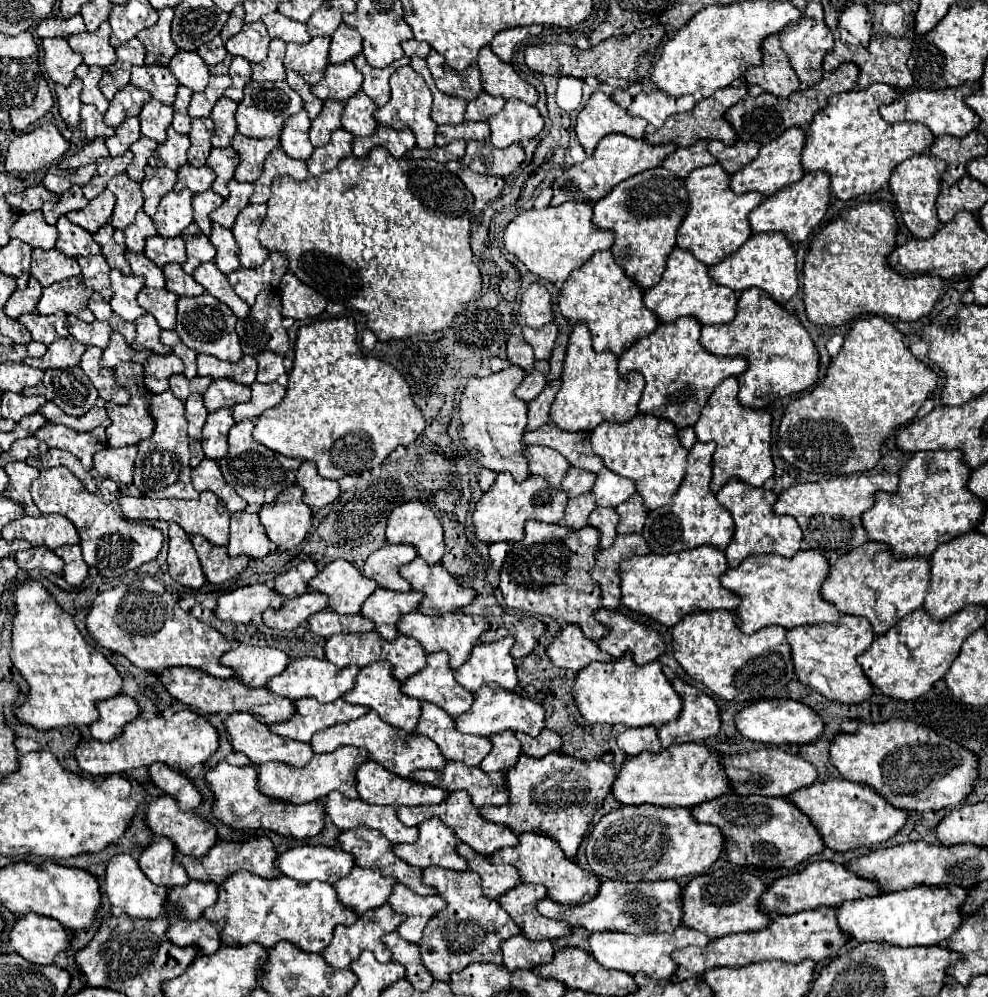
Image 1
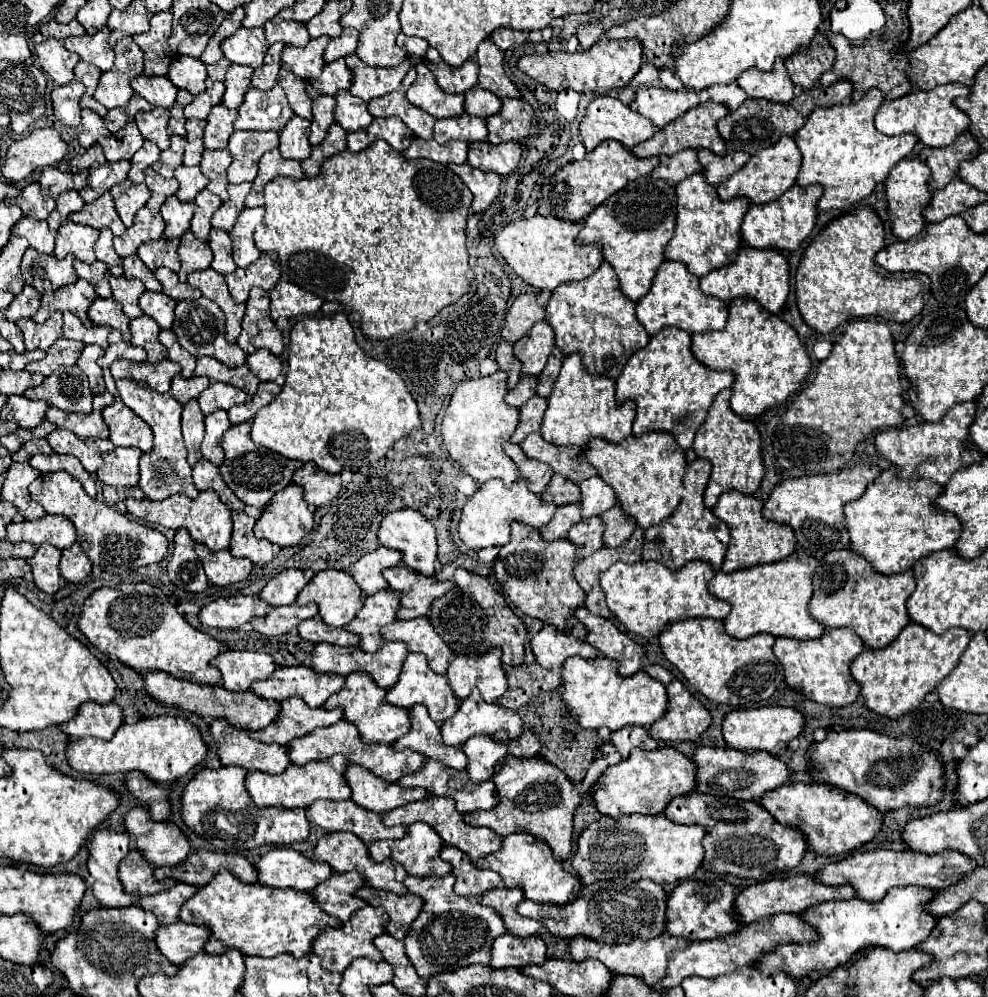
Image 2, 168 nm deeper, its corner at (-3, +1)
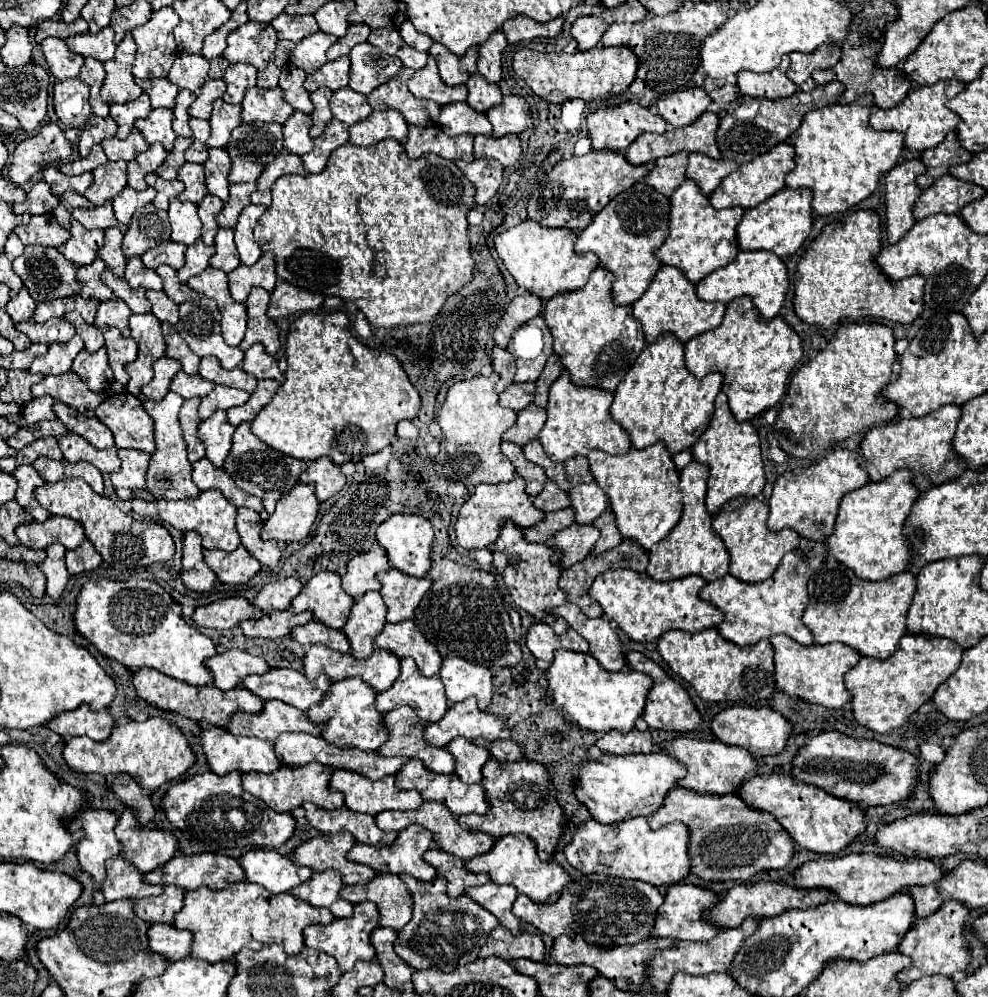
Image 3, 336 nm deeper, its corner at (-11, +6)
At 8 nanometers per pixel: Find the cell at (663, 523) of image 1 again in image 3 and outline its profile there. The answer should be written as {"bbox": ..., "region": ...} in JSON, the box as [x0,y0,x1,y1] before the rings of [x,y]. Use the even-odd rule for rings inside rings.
{"bbox":[646,462,728,582],"region":[[[690,462],[680,472],[680,490],[682,490],[682,518],[672,528],[672,532],[650,550],[650,564],[646,568],[646,574],[654,580],[676,580],[690,574],[698,574],[704,580],[712,582],[728,574],[728,548],[722,542],[722,538],[712,530],[712,514],[704,506],[706,496],[706,482],[708,482],[708,466],[700,462]]]}

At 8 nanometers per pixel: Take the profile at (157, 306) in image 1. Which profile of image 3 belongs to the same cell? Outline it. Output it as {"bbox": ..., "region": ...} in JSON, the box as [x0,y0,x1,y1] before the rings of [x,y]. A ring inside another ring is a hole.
{"bbox":[146,290,178,324],"region":[[[146,290],[146,298],[152,304],[152,314],[160,320],[160,322],[168,322],[168,324],[176,324],[178,318],[178,304],[174,304],[174,300],[170,300],[162,290]]]}

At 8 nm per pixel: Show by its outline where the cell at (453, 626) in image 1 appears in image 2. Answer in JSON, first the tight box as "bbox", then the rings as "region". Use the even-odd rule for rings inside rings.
{"bbox":[382,617,452,675],"region":[[[416,617],[410,621],[394,621],[382,629],[384,641],[402,641],[406,643],[408,651],[422,653],[428,659],[428,665],[434,673],[444,675],[446,665],[450,663],[452,651],[444,641],[430,629],[430,623],[426,617]]]}

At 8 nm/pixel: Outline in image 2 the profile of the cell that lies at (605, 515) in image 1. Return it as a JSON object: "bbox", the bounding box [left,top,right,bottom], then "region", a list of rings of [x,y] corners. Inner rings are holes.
{"bbox":[566,517,602,559],"region":[[[598,517],[580,521],[568,531],[566,539],[570,543],[578,545],[576,557],[584,559],[584,557],[592,555],[594,551],[598,551],[598,547],[602,547],[602,521],[598,521]]]}

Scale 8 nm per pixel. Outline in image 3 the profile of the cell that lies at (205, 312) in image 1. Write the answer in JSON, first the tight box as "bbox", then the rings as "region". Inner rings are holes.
{"bbox":[176,296,244,370],"region":[[[202,296],[198,300],[190,300],[190,302],[182,302],[180,304],[180,322],[176,324],[176,330],[186,340],[186,344],[190,346],[190,350],[196,356],[200,356],[200,358],[216,356],[226,370],[232,370],[232,368],[242,364],[244,352],[238,346],[232,348],[232,346],[228,346],[224,342],[222,330],[220,330],[220,322],[222,322],[222,312],[218,312],[218,306],[214,304],[214,300]]]}

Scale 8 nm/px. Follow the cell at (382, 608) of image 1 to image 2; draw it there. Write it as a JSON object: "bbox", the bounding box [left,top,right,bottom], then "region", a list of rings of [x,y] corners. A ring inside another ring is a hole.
{"bbox":[346,589,398,653],"region":[[[390,589],[378,591],[364,599],[364,605],[358,611],[356,619],[350,625],[346,625],[346,629],[358,635],[360,639],[358,649],[362,649],[364,653],[374,653],[380,647],[382,643],[380,629],[394,621],[396,609],[398,609],[398,597],[394,597]]]}

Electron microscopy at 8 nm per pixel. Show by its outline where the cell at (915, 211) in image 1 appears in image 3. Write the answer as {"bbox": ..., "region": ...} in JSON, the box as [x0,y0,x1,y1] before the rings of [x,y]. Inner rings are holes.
{"bbox":[886,160,926,244],"region":[[[906,160],[886,174],[886,232],[890,244],[902,240],[902,236],[914,226],[914,202],[922,194],[916,178],[926,172],[920,160]]]}

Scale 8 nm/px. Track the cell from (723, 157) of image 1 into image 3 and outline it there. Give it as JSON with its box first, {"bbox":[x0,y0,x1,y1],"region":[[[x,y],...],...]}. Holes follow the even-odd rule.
{"bbox":[686,154,738,194],"region":[[[690,154],[688,156],[688,172],[686,178],[692,178],[694,182],[698,182],[698,186],[702,188],[704,194],[712,194],[718,184],[722,182],[722,178],[726,178],[728,174],[732,174],[734,170],[738,170],[738,162],[732,160],[710,160],[708,156],[702,154]]]}

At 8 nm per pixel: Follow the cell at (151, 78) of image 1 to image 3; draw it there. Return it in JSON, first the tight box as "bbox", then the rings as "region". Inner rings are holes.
{"bbox":[136,78,178,108],"region":[[[168,78],[154,80],[136,80],[136,84],[150,96],[152,108],[174,108],[174,100],[178,94],[178,86],[170,84]]]}

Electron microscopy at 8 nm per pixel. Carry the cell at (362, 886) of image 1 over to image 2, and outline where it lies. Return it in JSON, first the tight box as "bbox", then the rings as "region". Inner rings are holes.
{"bbox":[310,873,366,923],"region":[[[332,873],[326,881],[322,881],[316,889],[310,891],[314,901],[320,905],[322,911],[328,915],[338,917],[342,923],[352,917],[354,911],[358,911],[362,905],[366,905],[362,899],[354,897],[354,889],[362,887],[362,879],[358,873]]]}

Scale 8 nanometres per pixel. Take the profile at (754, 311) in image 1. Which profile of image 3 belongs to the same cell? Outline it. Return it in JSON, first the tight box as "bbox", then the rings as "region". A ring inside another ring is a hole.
{"bbox":[686,296,800,422],"region":[[[748,296],[734,298],[728,304],[726,316],[718,328],[698,334],[686,342],[686,366],[696,378],[702,378],[710,372],[724,374],[722,392],[726,392],[730,410],[738,422],[752,420],[782,400],[786,380],[800,358],[800,336],[780,316],[762,320]]]}

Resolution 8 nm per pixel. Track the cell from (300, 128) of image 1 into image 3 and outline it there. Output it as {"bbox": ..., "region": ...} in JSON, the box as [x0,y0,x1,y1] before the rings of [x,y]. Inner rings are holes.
{"bbox":[284,112,312,156],"region":[[[294,112],[284,124],[284,146],[298,156],[308,154],[312,150],[312,138],[308,134],[310,126],[312,118],[308,114]]]}

